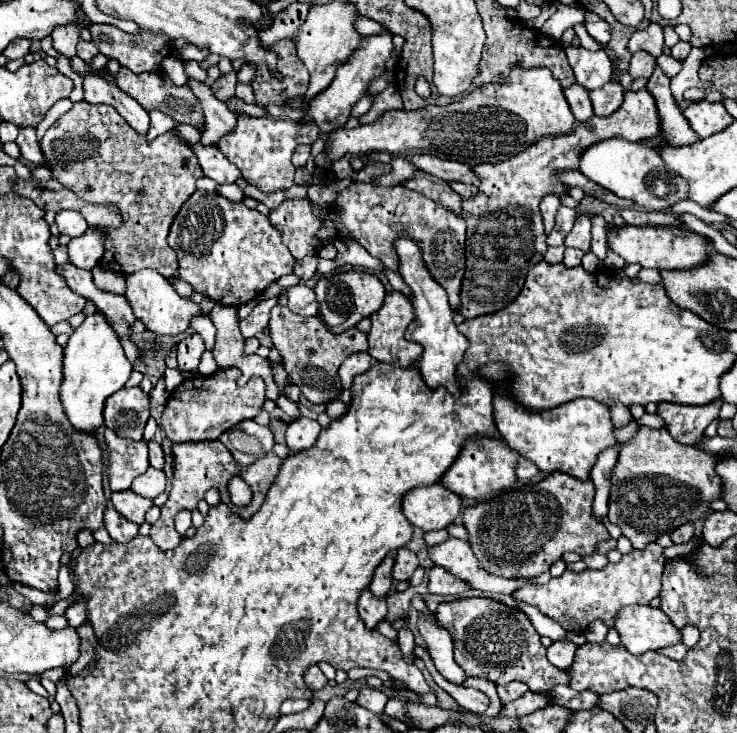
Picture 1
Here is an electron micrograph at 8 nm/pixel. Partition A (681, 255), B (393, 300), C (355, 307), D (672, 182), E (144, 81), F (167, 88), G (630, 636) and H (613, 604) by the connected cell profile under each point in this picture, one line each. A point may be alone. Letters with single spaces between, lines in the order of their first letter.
A
B
C
D
E F
G
H

